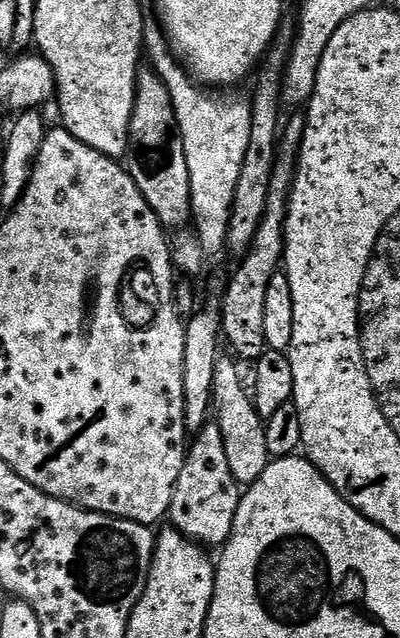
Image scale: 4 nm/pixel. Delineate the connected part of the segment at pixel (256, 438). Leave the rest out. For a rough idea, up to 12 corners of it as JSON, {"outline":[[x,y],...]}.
{"outline":[[233,358],[216,365],[212,411],[228,469],[257,481],[272,456]]}

